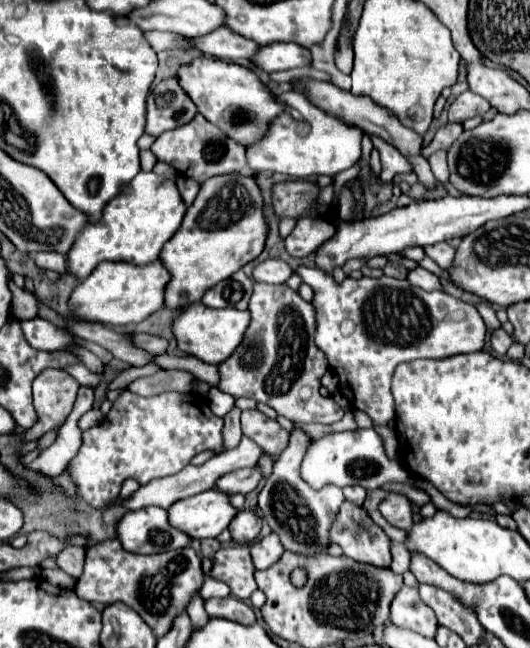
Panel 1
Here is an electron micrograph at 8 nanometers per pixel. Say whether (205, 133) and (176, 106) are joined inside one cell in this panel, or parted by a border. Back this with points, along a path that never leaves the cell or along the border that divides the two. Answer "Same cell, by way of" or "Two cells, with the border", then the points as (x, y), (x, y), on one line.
Two cells, with the border (156, 139), (165, 132), (173, 131), (175, 128), (189, 124), (198, 113)

